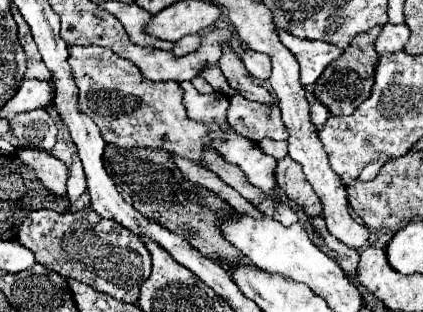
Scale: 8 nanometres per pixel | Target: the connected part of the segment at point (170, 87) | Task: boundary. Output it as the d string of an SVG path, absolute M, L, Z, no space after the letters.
M72 46L68 52L68 62L80 90L80 110L98 124L108 144L162 148L192 162L200 160L202 148L210 146L208 126L186 116L178 82L146 80L138 66L102 46Z

